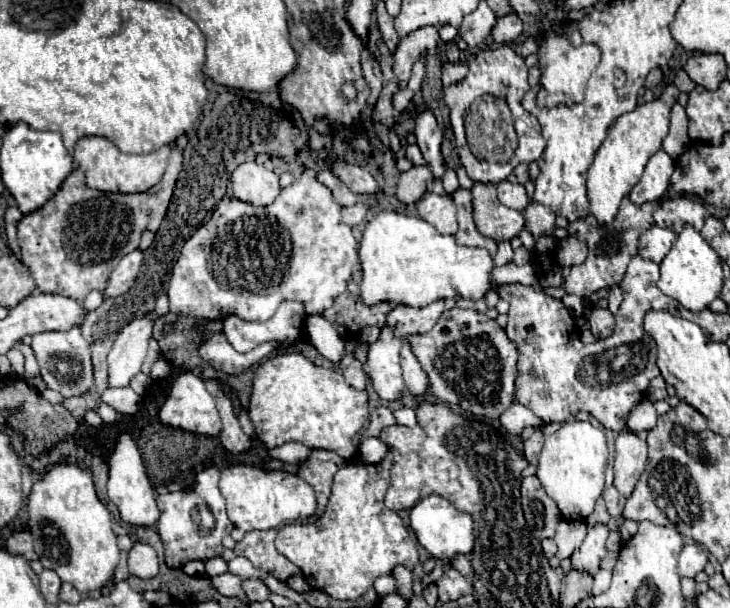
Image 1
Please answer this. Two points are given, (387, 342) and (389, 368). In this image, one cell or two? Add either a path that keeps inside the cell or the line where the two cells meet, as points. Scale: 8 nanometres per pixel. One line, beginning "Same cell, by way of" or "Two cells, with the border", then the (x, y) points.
Same cell, by way of (385, 355)

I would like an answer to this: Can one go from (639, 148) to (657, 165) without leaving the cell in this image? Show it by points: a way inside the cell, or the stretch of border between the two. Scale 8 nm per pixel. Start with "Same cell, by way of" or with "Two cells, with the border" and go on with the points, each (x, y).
Two cells, with the border (629, 195), (634, 185), (642, 177), (648, 159), (661, 148)

